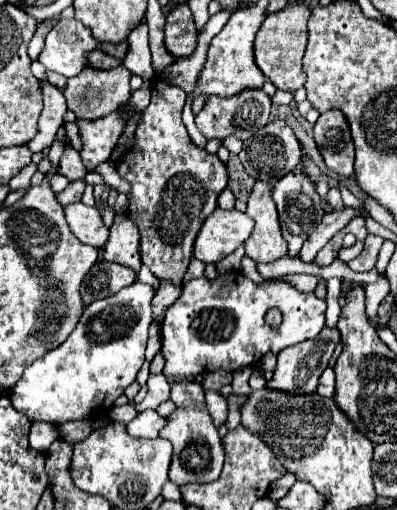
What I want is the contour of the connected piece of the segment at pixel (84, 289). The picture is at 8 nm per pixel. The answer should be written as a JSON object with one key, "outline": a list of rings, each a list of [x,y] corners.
{"outline":[[[101,261],[95,263],[93,269],[85,275],[85,281],[81,283],[81,299],[87,307],[89,303],[97,299],[105,299],[113,293],[117,293],[123,287],[129,287],[135,281],[135,273],[129,267]]]}

